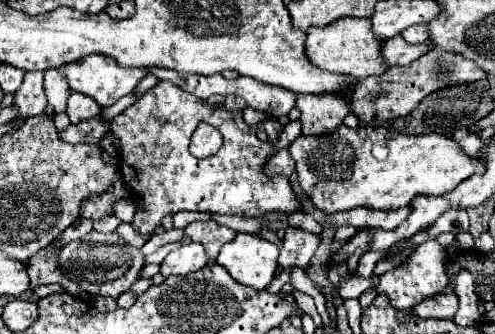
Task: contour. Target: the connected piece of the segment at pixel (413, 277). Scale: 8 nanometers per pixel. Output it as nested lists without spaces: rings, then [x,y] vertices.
[[[426,241],[426,243],[418,245],[416,251],[402,265],[394,267],[392,271],[388,271],[380,277],[378,293],[388,295],[394,309],[408,311],[408,309],[412,309],[412,305],[422,301],[424,297],[432,297],[434,293],[440,293],[440,289],[446,287],[446,283],[448,283],[446,269],[448,269],[446,249],[438,241]]]

